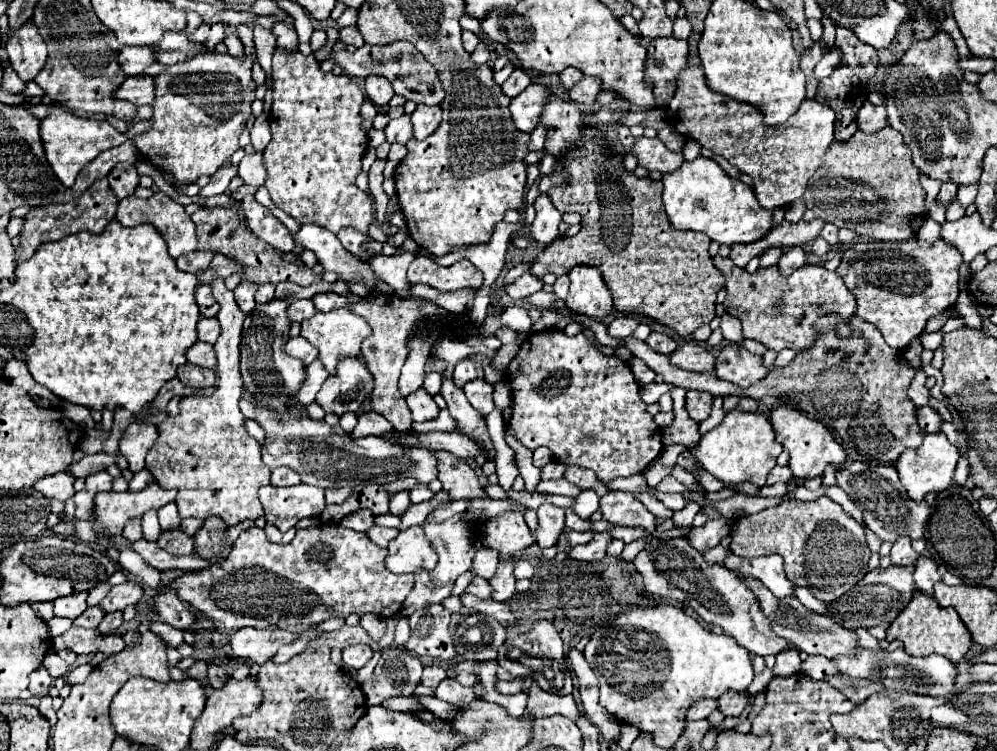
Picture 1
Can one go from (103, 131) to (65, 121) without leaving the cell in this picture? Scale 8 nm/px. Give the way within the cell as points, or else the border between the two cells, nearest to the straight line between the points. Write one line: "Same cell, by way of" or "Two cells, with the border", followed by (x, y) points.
Same cell, by way of (101, 133)

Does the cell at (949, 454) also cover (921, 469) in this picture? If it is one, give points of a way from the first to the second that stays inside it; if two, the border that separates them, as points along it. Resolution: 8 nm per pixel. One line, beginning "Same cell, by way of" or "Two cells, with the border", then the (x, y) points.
Same cell, by way of (934, 460)

